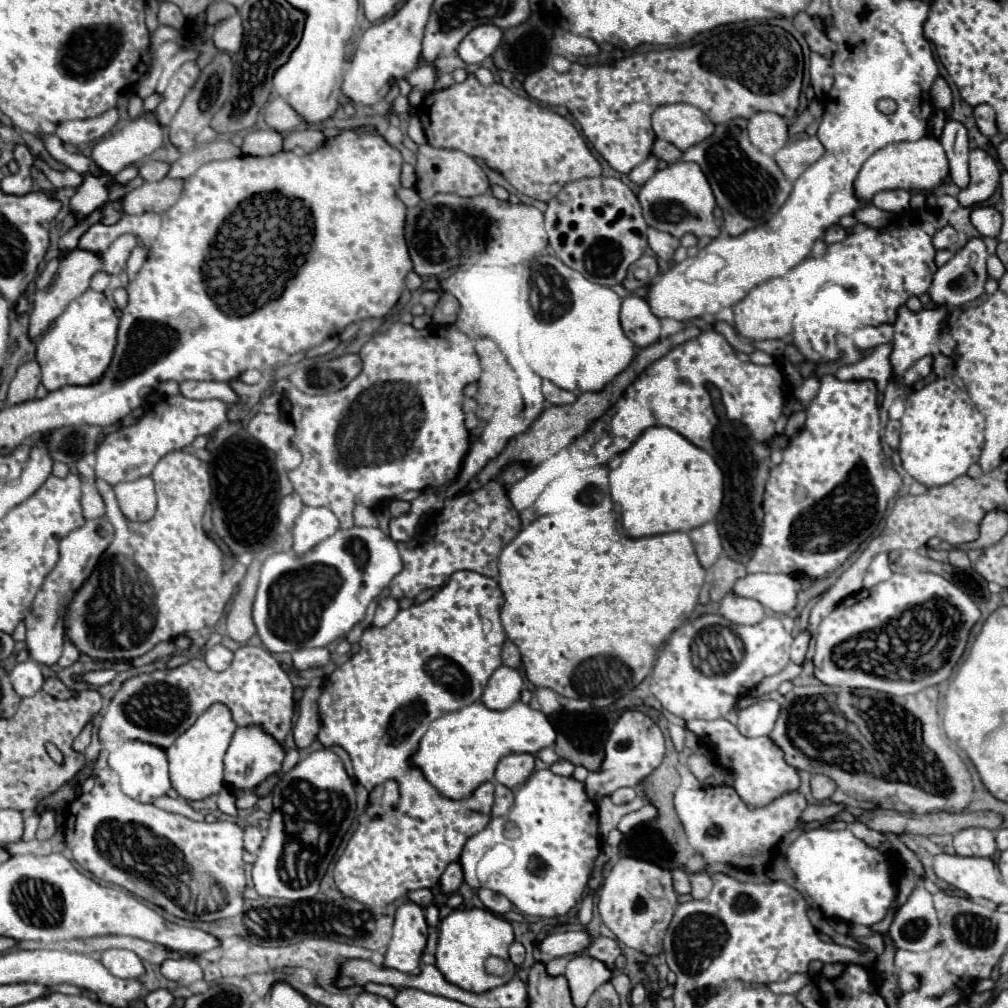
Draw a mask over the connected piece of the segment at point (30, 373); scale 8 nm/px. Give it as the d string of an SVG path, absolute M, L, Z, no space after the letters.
M25 362L15 378L9 384L9 392L7 392L7 404L21 404L27 400L35 398L35 390L41 384L41 374L39 374L39 364L37 362Z

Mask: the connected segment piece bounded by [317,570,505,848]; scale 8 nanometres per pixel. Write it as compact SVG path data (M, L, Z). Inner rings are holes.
M467 570L455 572L447 586L427 602L399 610L399 614L385 628L367 628L359 640L361 650L329 676L329 682L319 696L319 742L325 748L331 744L345 748L353 760L355 778L365 788L375 788L387 778L397 780L403 790L401 800L407 820L413 820L413 824L417 824L421 832L429 832L429 836L449 840L453 848L463 848L473 834L487 826L489 816L465 808L463 802L443 798L431 784L427 784L421 770L411 766L409 756L435 718L477 702L489 676L503 664L501 648L505 642L505 632L499 620L503 602L503 592L493 578Z

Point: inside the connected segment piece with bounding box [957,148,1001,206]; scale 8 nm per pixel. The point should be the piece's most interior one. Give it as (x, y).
(985, 173)

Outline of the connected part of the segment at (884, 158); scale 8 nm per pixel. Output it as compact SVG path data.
M925 136L915 142L889 144L877 150L873 156L869 156L869 160L861 166L861 172L857 174L857 180L855 180L855 196L857 200L871 202L871 198L883 190L895 190L895 188L933 190L941 184L947 172L949 172L947 156L937 138Z

